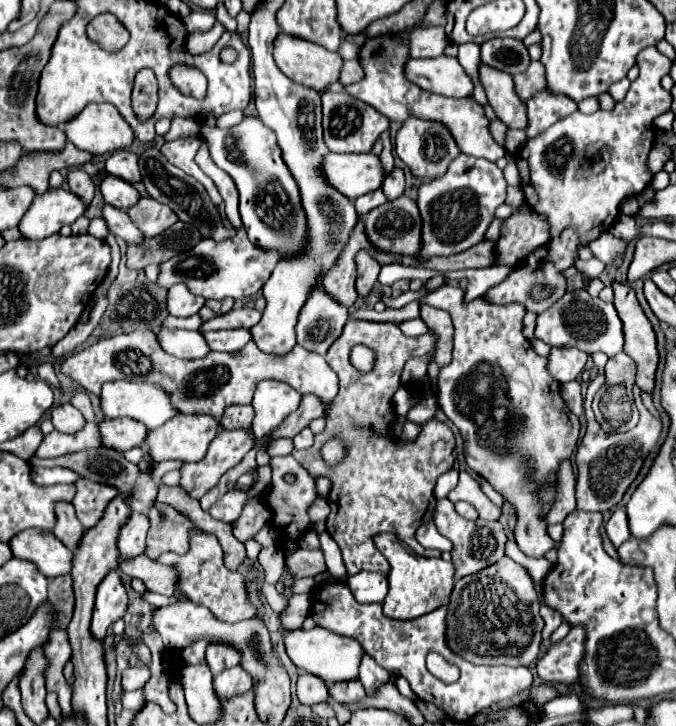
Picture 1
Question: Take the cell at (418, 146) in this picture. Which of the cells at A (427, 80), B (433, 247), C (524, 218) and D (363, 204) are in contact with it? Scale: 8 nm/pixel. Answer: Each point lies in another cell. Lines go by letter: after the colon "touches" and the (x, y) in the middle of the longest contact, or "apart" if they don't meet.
A: apart
B: touches (444, 172)
C: apart
D: apart

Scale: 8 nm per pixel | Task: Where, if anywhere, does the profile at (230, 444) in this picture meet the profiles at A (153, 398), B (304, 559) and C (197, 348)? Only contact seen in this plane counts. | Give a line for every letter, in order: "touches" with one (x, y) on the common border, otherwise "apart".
A: apart
B: apart
C: apart

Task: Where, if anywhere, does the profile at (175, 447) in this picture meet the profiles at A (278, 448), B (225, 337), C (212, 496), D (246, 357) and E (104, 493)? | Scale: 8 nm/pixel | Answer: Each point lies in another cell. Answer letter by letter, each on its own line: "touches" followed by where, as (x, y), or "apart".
A: apart
B: apart
C: apart
D: touches (198, 414)
E: apart

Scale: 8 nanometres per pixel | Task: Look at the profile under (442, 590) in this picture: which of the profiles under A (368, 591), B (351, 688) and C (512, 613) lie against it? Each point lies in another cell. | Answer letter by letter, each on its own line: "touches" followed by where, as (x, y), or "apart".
A: touches (388, 588)
B: apart
C: touches (450, 592)

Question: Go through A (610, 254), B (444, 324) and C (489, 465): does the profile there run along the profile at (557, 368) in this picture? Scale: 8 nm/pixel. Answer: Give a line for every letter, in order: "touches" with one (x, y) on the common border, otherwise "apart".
A: apart
B: apart
C: touches (550, 374)

